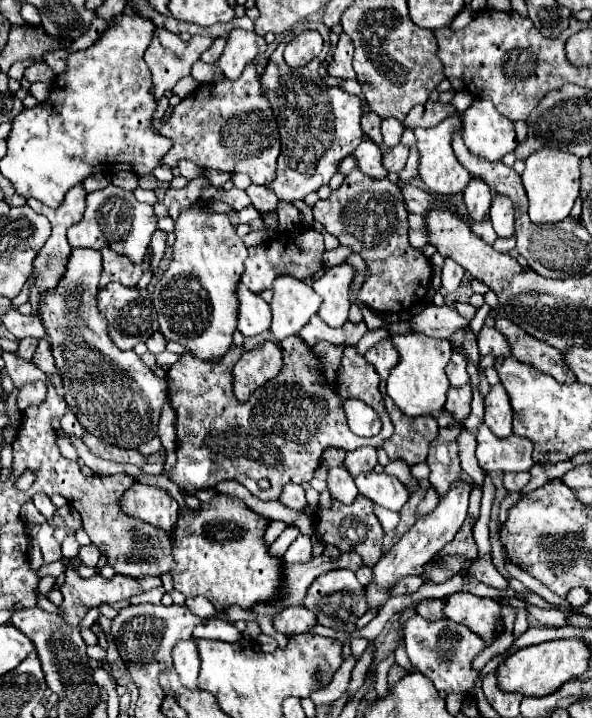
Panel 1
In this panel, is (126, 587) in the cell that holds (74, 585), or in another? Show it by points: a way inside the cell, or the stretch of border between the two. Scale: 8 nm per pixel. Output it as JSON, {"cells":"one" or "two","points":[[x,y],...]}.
{"cells":"one","points":[[97,587],[120,579]]}

